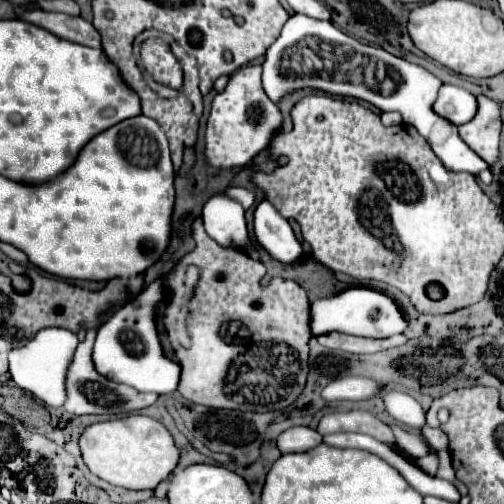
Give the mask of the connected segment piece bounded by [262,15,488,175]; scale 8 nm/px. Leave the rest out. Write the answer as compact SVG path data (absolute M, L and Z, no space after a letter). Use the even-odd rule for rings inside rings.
M292 15L280 37L266 51L262 73L262 85L266 95L276 103L290 91L312 87L332 95L356 97L372 103L380 111L398 111L404 123L414 125L416 131L428 141L432 151L450 171L468 171L478 175L482 169L488 169L488 163L482 161L458 135L458 127L434 113L432 105L442 81L434 77L420 65L404 61L380 47L362 45L354 37L344 35L330 21L310 19L306 15ZM386 65L384 79L378 75L378 67Z

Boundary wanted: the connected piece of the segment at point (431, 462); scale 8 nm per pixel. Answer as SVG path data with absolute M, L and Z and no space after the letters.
M432 451L428 457L422 457L422 459L416 459L416 465L426 471L428 475L434 475L436 469L438 469L438 455Z

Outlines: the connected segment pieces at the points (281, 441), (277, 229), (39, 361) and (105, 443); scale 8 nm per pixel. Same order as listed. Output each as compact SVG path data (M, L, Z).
M290 427L284 433L280 433L276 445L282 453L300 453L308 451L322 443L322 435L318 435L316 429L310 427Z
M262 201L254 211L254 233L258 243L280 263L294 263L306 257L290 223L268 201Z
M60 327L40 329L26 345L10 351L10 377L12 377L12 381L20 389L32 393L44 405L54 407L54 403L56 403L56 407L60 407L66 399L66 393L64 393L66 367L70 365L70 359L74 355L76 345L78 345L78 337L76 337L76 333L72 333L68 329L60 329Z
M142 415L92 423L82 431L78 445L86 467L94 475L126 489L154 489L178 463L178 449L166 427Z

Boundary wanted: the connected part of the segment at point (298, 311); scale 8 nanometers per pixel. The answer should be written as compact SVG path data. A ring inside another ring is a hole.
M200 217L194 219L190 231L192 239L196 241L196 249L186 253L180 263L194 263L200 269L200 281L196 283L188 301L186 317L186 329L192 345L190 349L176 353L182 367L178 393L192 403L226 409L226 403L230 403L226 395L222 395L222 379L226 377L226 367L230 367L230 361L244 353L250 343L286 343L300 353L302 361L308 359L310 303L306 291L290 279L272 277L268 285L262 287L266 267L238 249L224 249L212 241L206 235Z

